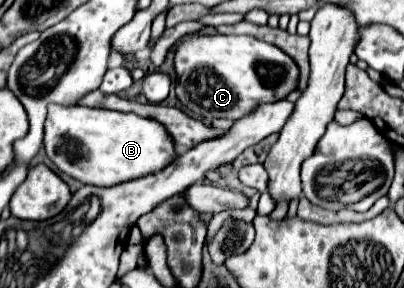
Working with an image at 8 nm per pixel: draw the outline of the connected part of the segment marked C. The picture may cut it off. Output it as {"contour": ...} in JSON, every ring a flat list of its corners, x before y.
{"contour":[[187,36,175,54,177,98,203,120,239,120,259,104,285,100,299,82,299,66,281,48,253,36]]}

